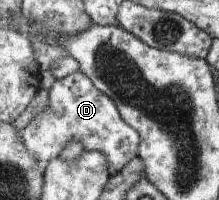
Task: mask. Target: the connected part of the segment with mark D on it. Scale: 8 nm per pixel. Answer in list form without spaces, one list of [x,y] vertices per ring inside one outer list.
[[[78,70],[62,80],[56,80],[49,94],[48,110],[37,114],[33,122],[25,126],[25,130],[21,132],[28,150],[44,165],[64,153],[66,146],[73,141],[84,144],[86,151],[100,150],[112,167],[111,176],[119,174],[119,171],[126,168],[128,162],[139,157],[141,144],[139,132],[124,122],[112,98],[100,91],[84,72]]]

